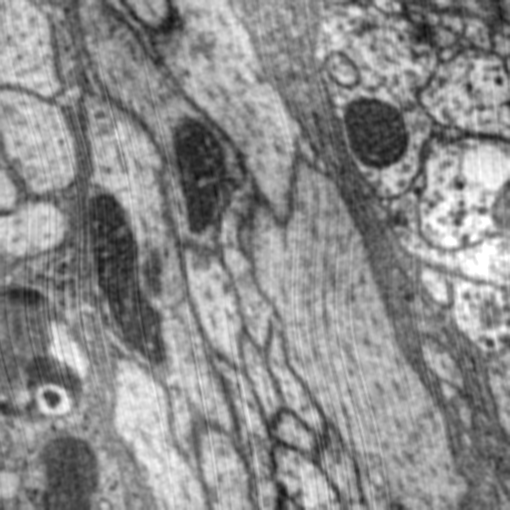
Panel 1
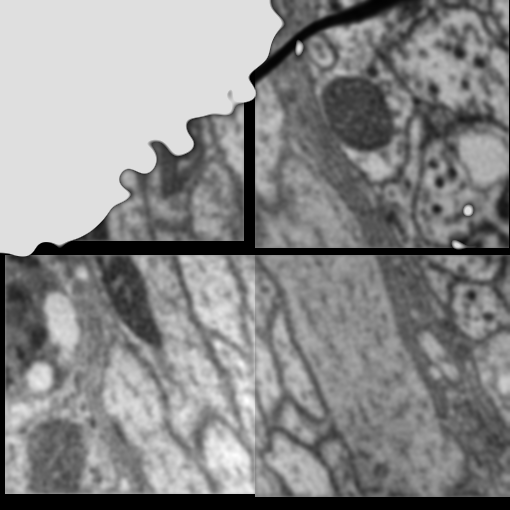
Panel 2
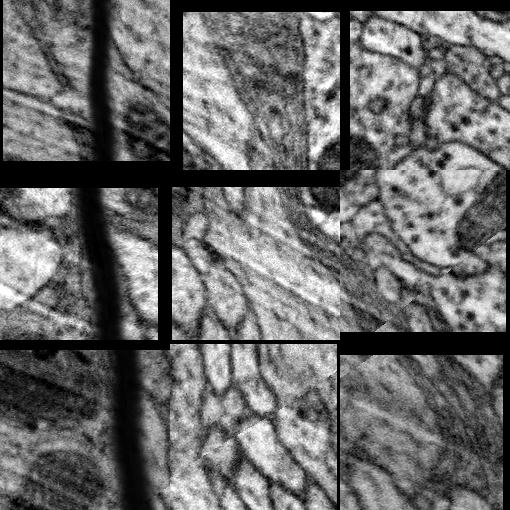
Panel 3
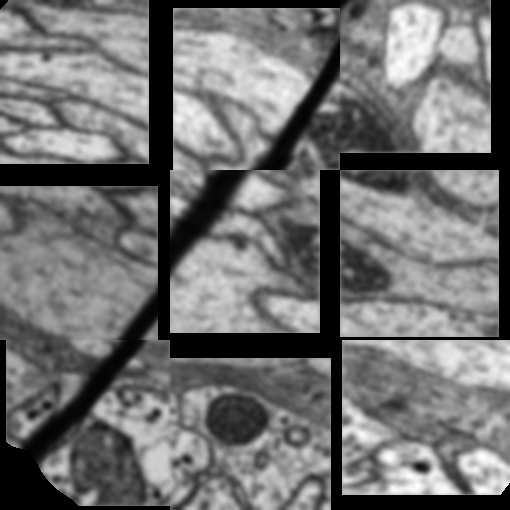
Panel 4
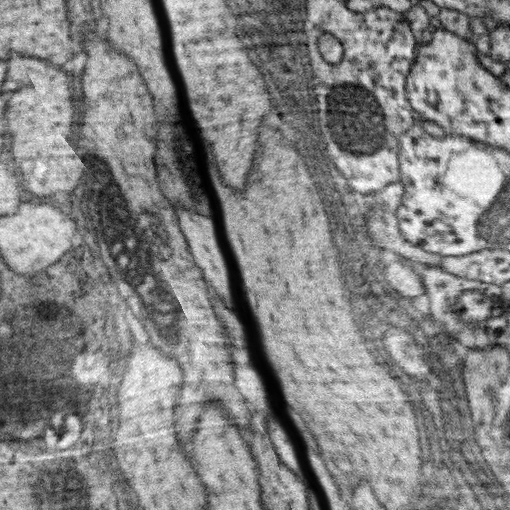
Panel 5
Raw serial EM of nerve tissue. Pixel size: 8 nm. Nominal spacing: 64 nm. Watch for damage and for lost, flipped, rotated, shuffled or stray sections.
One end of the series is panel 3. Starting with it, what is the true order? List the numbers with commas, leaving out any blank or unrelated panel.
3, 4, 5, 1, 2

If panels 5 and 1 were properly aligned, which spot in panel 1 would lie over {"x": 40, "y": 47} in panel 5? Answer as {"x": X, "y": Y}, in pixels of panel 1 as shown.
{"x": 25, "y": 83}

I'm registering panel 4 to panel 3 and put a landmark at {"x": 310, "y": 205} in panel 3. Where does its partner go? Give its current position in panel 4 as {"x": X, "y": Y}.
{"x": 232, "y": 391}

